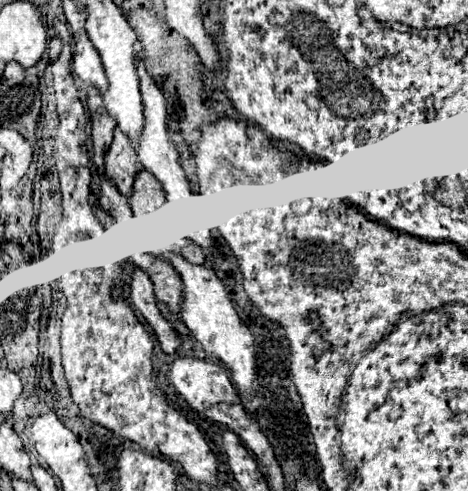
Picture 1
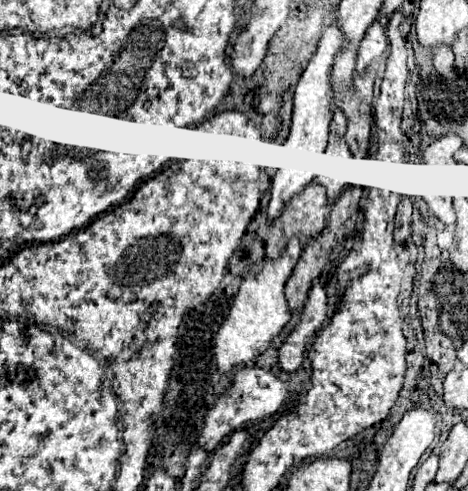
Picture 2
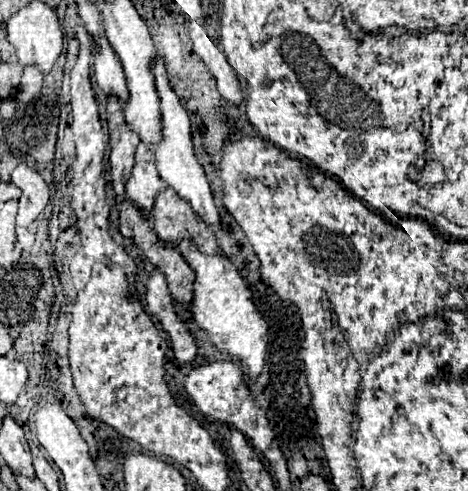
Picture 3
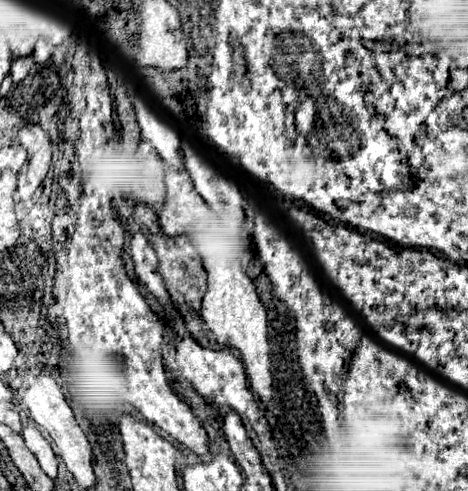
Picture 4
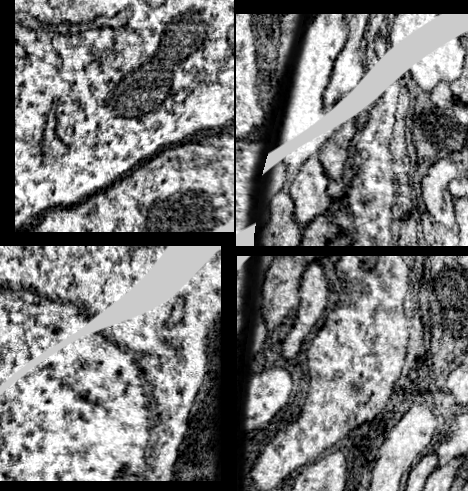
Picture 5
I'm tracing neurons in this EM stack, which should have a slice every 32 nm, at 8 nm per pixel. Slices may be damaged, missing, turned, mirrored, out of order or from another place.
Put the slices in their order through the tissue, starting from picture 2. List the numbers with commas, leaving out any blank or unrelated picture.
2, 3, 1, 5, 4

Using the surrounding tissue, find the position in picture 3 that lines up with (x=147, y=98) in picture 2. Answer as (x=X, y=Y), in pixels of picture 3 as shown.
(x=306, y=108)

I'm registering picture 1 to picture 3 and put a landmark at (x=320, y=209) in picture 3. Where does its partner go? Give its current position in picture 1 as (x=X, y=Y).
(x=315, y=222)

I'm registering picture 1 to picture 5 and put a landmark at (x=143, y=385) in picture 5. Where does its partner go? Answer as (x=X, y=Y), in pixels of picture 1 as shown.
(x=344, y=390)

